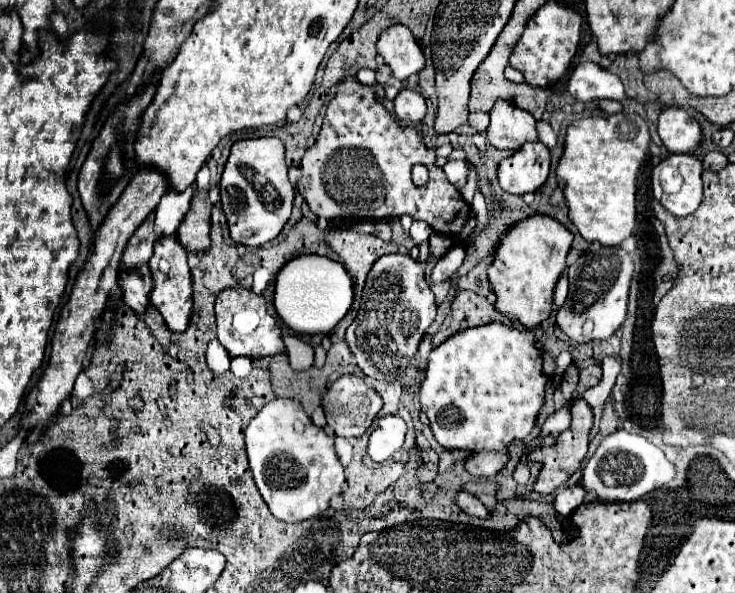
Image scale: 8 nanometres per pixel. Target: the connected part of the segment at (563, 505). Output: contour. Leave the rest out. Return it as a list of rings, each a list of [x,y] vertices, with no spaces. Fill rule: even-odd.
[[[567,486],[557,492],[553,506],[555,506],[557,514],[565,518],[583,504],[583,496],[585,496],[585,490],[581,486]]]

